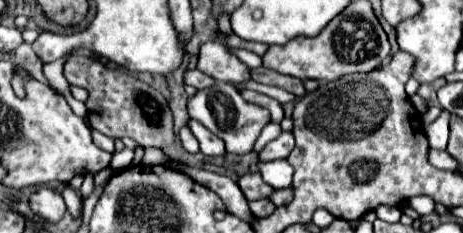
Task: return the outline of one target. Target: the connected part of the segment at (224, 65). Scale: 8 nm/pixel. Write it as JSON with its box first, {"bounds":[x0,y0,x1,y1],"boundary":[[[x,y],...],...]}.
{"bounds":[197,40,251,86],"boundary":[[[219,40],[201,46],[197,68],[217,82],[227,82],[233,86],[251,80],[251,70],[235,54],[225,50]]]}

